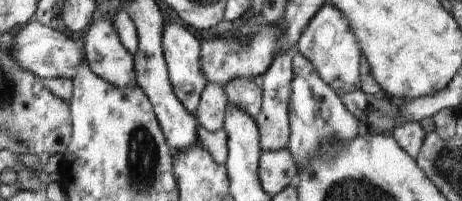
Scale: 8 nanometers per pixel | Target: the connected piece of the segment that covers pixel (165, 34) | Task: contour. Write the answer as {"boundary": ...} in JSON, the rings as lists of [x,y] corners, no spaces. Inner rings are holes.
{"boundary":[[[164,24],[162,32],[162,49],[168,66],[170,83],[174,88],[176,99],[195,116],[197,105],[205,85],[208,83],[203,76],[200,67],[200,46],[199,40],[185,29],[181,24]]]}

